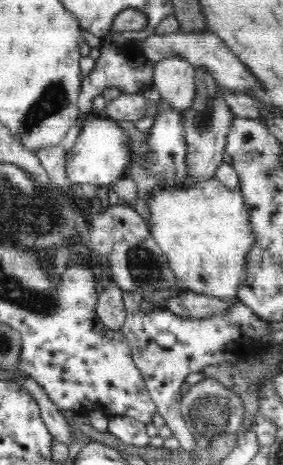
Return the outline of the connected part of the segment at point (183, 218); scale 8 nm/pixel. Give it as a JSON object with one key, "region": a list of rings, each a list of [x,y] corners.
{"region":[[[215,178],[193,185],[162,187],[149,196],[150,233],[166,256],[169,268],[177,282],[186,290],[218,299],[233,299],[245,278],[247,255],[255,244],[255,233],[249,226],[249,209],[240,188],[227,188]]]}

